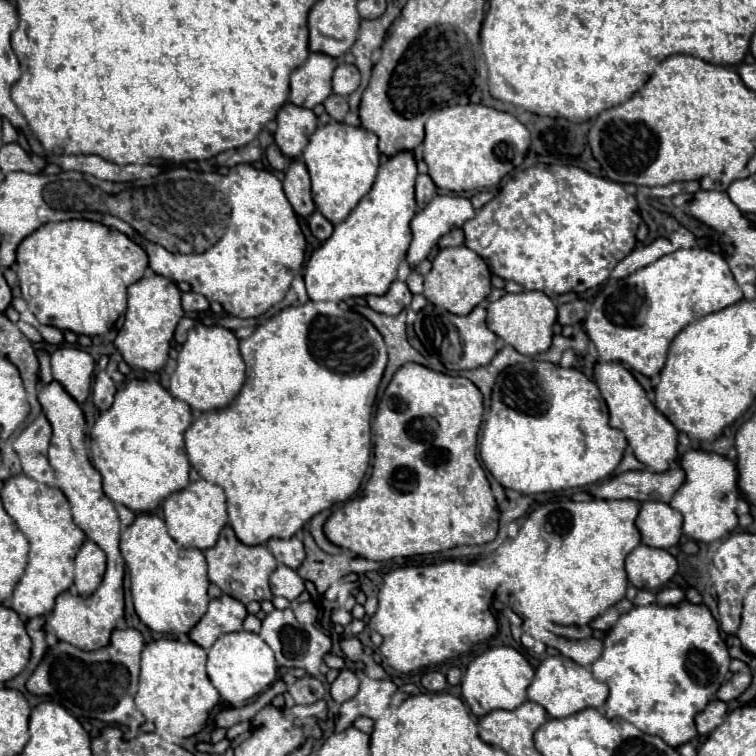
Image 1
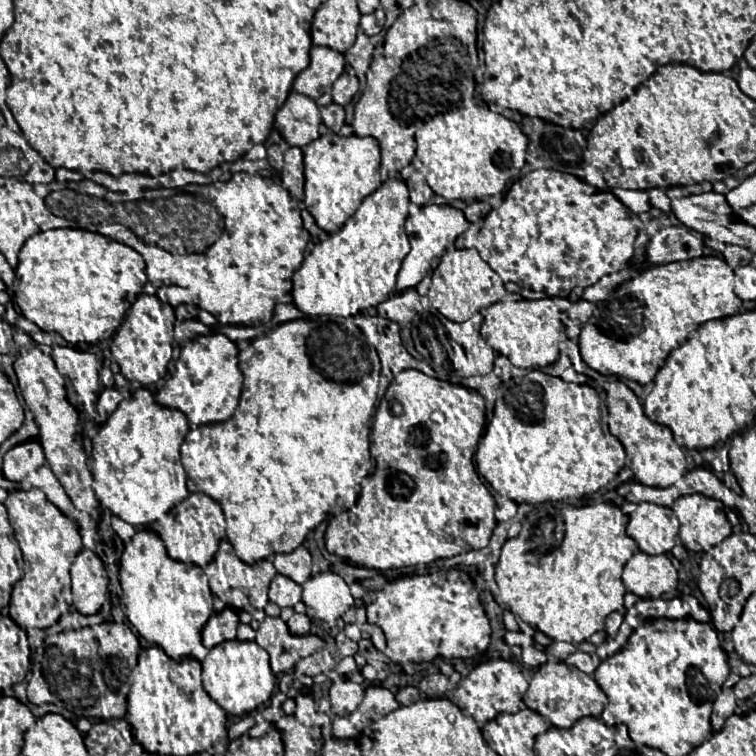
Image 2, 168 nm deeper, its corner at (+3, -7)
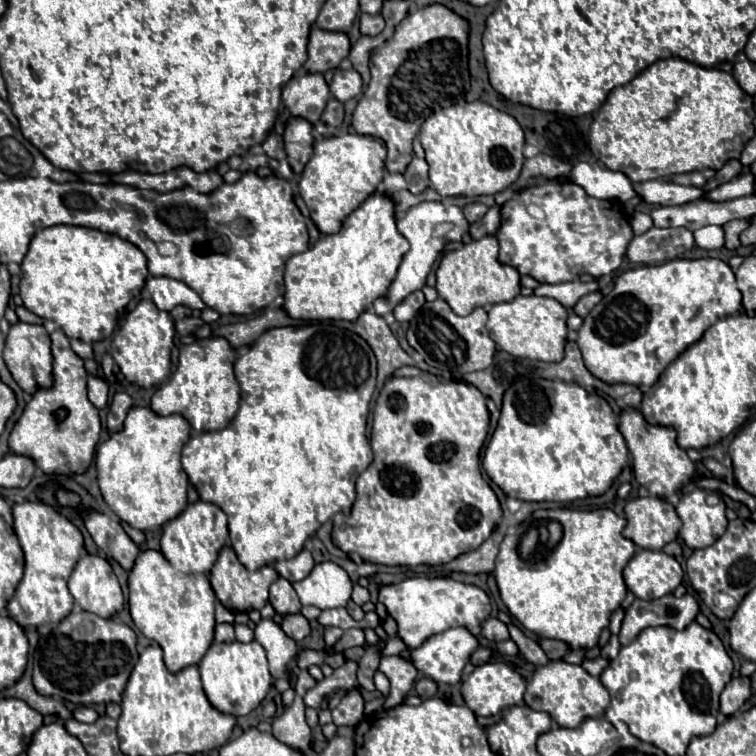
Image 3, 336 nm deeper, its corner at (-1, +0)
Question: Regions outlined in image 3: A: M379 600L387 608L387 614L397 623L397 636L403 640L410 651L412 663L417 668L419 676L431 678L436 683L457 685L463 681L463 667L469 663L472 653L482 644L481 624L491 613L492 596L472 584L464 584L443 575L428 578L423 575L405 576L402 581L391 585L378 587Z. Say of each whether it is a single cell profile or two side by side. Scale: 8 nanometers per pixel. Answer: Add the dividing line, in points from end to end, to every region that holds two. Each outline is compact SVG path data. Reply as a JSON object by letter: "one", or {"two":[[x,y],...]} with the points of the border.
{"A":{"two":[[479,638],[464,626],[454,626],[432,635],[411,650]]}}

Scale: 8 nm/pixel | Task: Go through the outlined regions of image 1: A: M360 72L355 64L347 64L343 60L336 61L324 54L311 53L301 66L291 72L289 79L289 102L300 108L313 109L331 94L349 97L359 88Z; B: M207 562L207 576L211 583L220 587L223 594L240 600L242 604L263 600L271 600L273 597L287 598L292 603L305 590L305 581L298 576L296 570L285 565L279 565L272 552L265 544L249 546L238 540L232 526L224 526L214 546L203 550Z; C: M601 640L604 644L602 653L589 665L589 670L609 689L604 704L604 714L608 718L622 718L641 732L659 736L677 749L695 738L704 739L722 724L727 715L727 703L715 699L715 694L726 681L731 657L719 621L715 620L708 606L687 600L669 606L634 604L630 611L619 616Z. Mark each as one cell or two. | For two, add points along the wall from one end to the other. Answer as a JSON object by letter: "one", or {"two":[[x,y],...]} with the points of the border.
{"A":{"two":[[339,62],[331,75],[330,83],[333,93]]},"B":{"two":[[278,564],[268,578],[270,593],[273,596]]},"C":{"two":[[714,699],[694,717],[695,730],[699,736]]}}

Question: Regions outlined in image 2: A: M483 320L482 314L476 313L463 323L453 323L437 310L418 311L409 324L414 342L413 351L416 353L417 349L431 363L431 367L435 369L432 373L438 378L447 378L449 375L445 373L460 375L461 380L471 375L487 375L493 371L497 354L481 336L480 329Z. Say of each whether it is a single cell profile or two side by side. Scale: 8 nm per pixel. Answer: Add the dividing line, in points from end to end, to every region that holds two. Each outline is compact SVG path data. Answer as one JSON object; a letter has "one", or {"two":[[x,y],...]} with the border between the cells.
{"A":"one"}

